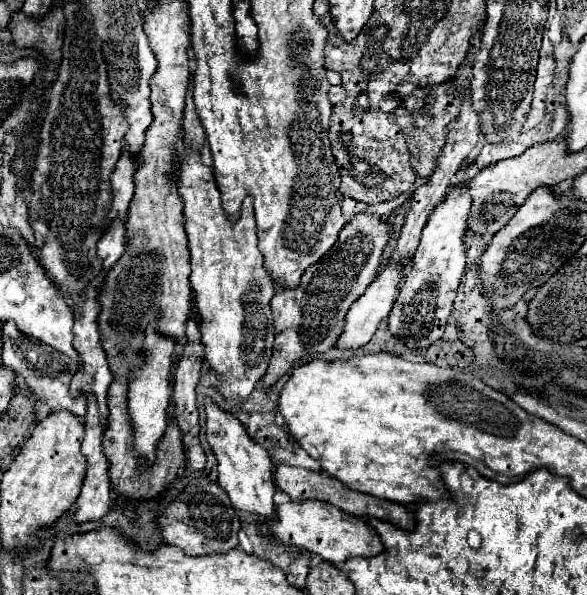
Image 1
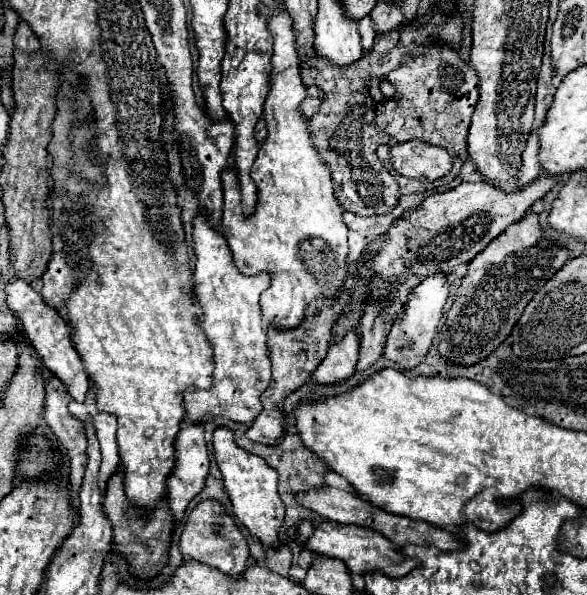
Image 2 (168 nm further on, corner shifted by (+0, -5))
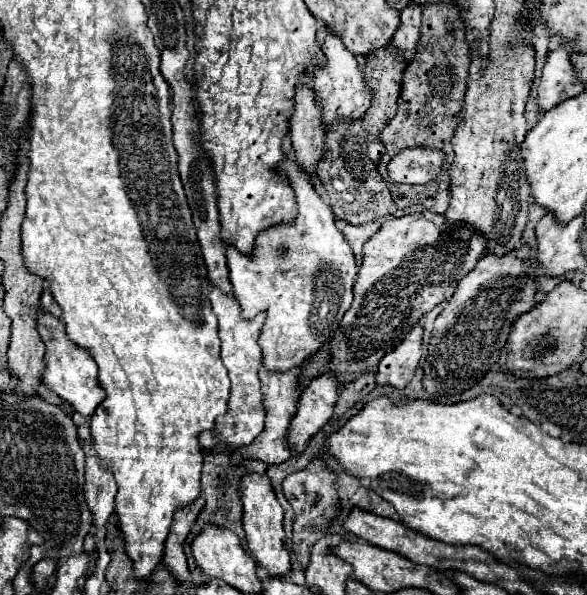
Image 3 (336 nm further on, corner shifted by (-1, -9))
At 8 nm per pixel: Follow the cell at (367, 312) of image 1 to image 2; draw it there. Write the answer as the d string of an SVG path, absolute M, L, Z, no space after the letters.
M353 329L343 337L343 341L329 347L327 357L311 375L313 385L335 385L349 379L355 373L355 363L359 355L359 335Z

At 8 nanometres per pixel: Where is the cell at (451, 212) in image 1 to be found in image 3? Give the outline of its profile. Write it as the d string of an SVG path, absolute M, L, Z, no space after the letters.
M416 323L412 331L406 335L406 339L384 355L384 359L378 365L376 383L394 385L402 389L412 381L416 367L422 359L422 333L422 325Z

